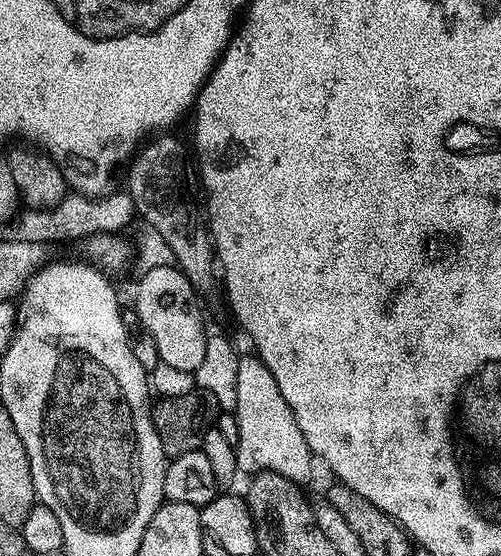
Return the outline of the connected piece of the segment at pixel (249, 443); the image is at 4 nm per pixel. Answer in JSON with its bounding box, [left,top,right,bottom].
[236,356,315,483]

